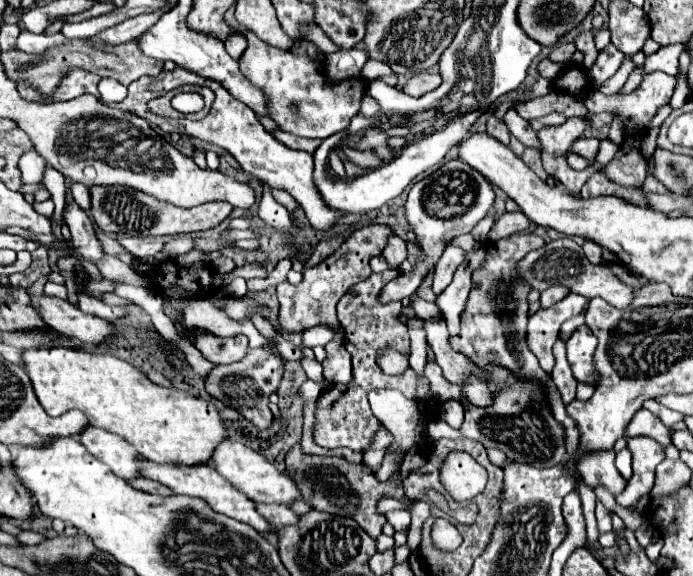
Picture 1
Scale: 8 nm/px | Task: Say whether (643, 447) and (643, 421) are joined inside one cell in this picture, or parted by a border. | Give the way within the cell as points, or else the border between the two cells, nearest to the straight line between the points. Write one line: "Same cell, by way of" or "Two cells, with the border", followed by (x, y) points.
Two cells, with the border (627, 439), (635, 438), (638, 436), (645, 436), (648, 438), (653, 438), (654, 440), (656, 440), (658, 444), (661, 444), (663, 447), (665, 447)

